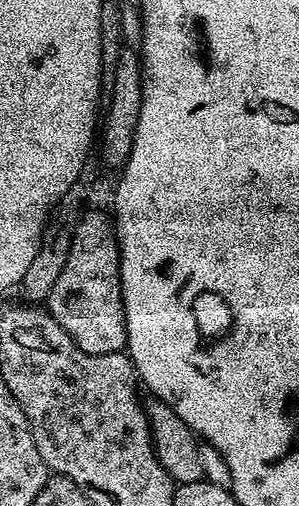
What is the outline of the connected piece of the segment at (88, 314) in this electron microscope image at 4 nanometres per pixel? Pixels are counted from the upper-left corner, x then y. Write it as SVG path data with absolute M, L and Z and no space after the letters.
M87 210L80 217L79 224L72 233L71 248L64 269L58 275L57 282L53 282L51 293L45 299L45 307L81 350L89 354L109 354L126 349L127 323L119 273L119 239L115 236L115 225L108 213L106 216L103 212Z

